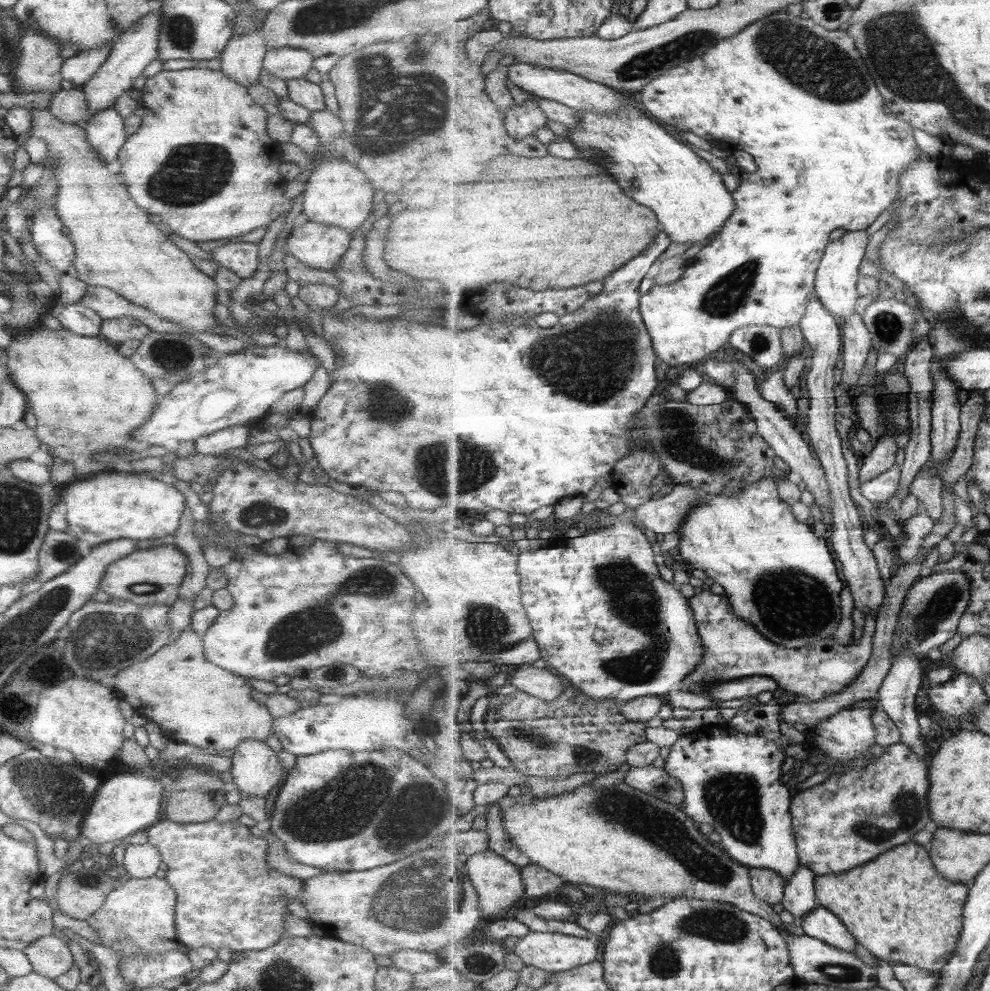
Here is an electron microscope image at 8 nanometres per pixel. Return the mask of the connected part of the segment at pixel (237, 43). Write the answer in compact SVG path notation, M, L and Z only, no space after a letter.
M259 23L253 30L235 34L220 52L220 71L235 84L246 89L258 82L262 60L267 52L258 33Z

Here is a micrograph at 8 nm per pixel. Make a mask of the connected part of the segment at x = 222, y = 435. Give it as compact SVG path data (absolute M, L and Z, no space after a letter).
M249 423L231 425L198 436L194 440L194 450L202 455L218 455L227 451L244 451L248 434L250 434Z

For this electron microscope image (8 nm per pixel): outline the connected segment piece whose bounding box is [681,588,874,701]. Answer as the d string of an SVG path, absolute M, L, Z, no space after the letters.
M704 588L701 593L690 598L690 604L696 616L701 638L704 640L705 654L700 666L683 681L681 691L703 694L703 696L709 696L711 699L709 688L713 684L729 682L729 680L741 680L741 677L748 676L771 676L779 683L780 689L794 693L801 699L821 701L841 693L846 686L853 684L853 680L856 680L865 670L872 658L874 637L871 636L865 636L861 640L861 644L850 642L847 645L843 645L831 637L801 648L787 648L765 638L752 624L739 618L732 610L729 599L725 594L713 594L708 588Z

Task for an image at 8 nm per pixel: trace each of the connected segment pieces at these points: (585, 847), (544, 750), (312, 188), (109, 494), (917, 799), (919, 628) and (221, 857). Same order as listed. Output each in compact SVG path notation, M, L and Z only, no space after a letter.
M625 781L611 788L585 785L571 793L546 798L536 797L531 803L515 802L509 810L503 812L501 818L507 837L522 848L531 862L562 876L566 882L596 886L607 893L623 894L640 901L663 896L667 901L700 898L727 902L761 916L765 921L773 922L773 925L781 930L781 934L791 935L784 930L785 924L779 919L772 905L757 898L752 887L750 867L736 861L720 845L701 834L697 824L687 816L682 807L637 790Z
M569 684L565 693L553 702L546 702L523 691L515 691L500 697L502 703L495 710L479 712L485 732L496 740L501 751L509 757L514 768L525 776L541 778L569 778L577 772L593 772L597 775L617 772L627 763L631 746L648 739L648 726L643 722L629 721L619 712L617 700L591 700L587 694Z
M336 157L312 168L301 193L300 216L304 220L339 228L351 235L369 218L375 191L371 190L371 184L356 166L347 164L342 157Z
M119 474L99 475L80 478L63 486L60 490L61 502L65 506L65 520L68 533L74 539L87 543L90 547L103 544L111 540L127 538L129 540L149 540L160 538L169 541L177 530L180 516L184 510L184 496L170 486L168 480L153 479L151 476L119 476Z
M899 742L898 744L885 748L883 754L875 760L872 764L865 766L862 770L851 770L844 772L844 774L835 774L829 776L825 781L802 790L792 798L791 813L793 818L793 831L796 834L796 841L798 844L798 852L802 864L808 866L815 874L819 876L838 874L846 870L852 870L857 866L861 866L879 855L884 854L892 848L899 847L901 844L913 842L913 836L917 832L927 830L932 827L932 818L928 805L928 792L930 787L930 780L928 777L929 766L925 764L923 757L919 757L911 751L911 748Z
M965 565L957 569L933 572L919 578L911 587L894 634L893 659L901 653L925 656L930 650L943 646L959 633L961 617L968 610L972 598L972 580L964 567Z
M209 819L197 824L176 824L157 820L146 830L147 843L158 850L165 882L174 890L174 927L176 938L187 948L207 946L213 950L227 948L232 953L263 950L273 946L283 935L286 917L285 901L300 900L303 881L268 867L267 842L249 834L237 820L217 823Z

